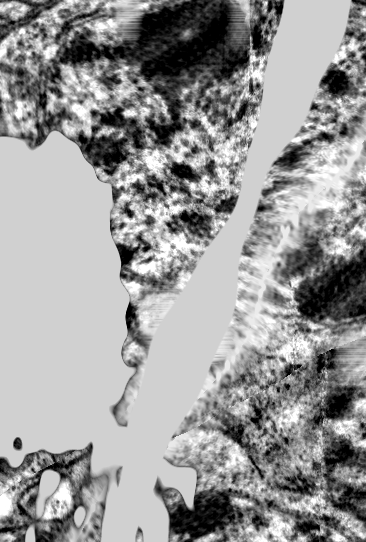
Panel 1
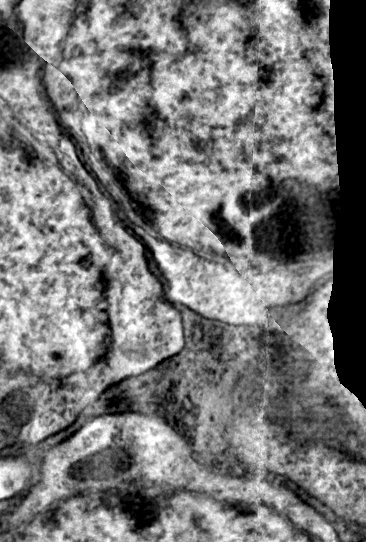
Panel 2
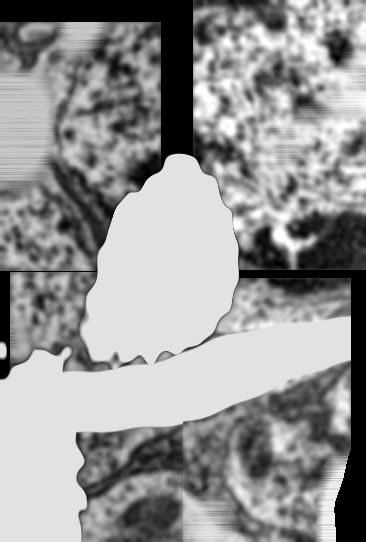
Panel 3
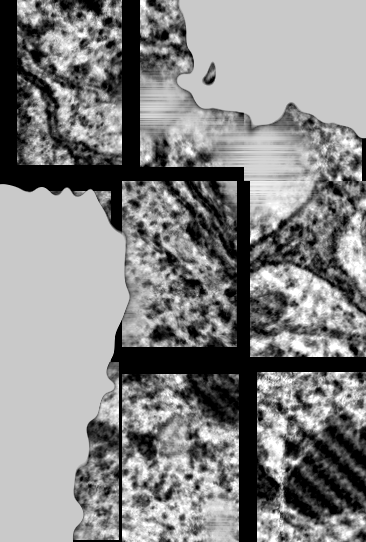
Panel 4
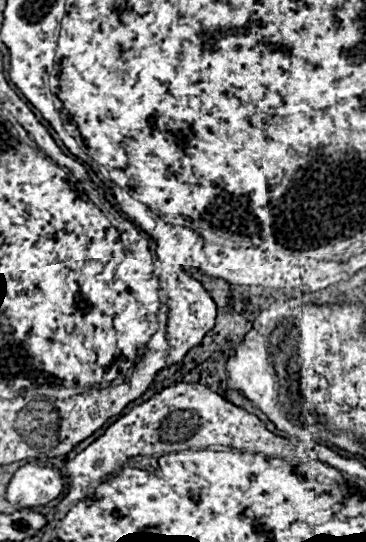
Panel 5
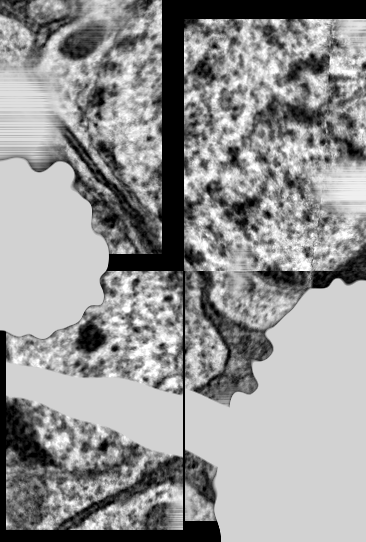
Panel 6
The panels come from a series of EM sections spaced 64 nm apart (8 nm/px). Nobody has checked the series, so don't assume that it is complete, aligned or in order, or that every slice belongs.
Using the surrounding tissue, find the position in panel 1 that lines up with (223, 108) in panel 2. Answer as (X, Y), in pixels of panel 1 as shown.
(217, 189)

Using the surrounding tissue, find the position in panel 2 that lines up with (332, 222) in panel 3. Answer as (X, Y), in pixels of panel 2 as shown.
(286, 188)

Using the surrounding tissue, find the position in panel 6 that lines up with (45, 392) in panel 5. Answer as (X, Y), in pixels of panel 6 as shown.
(33, 465)

